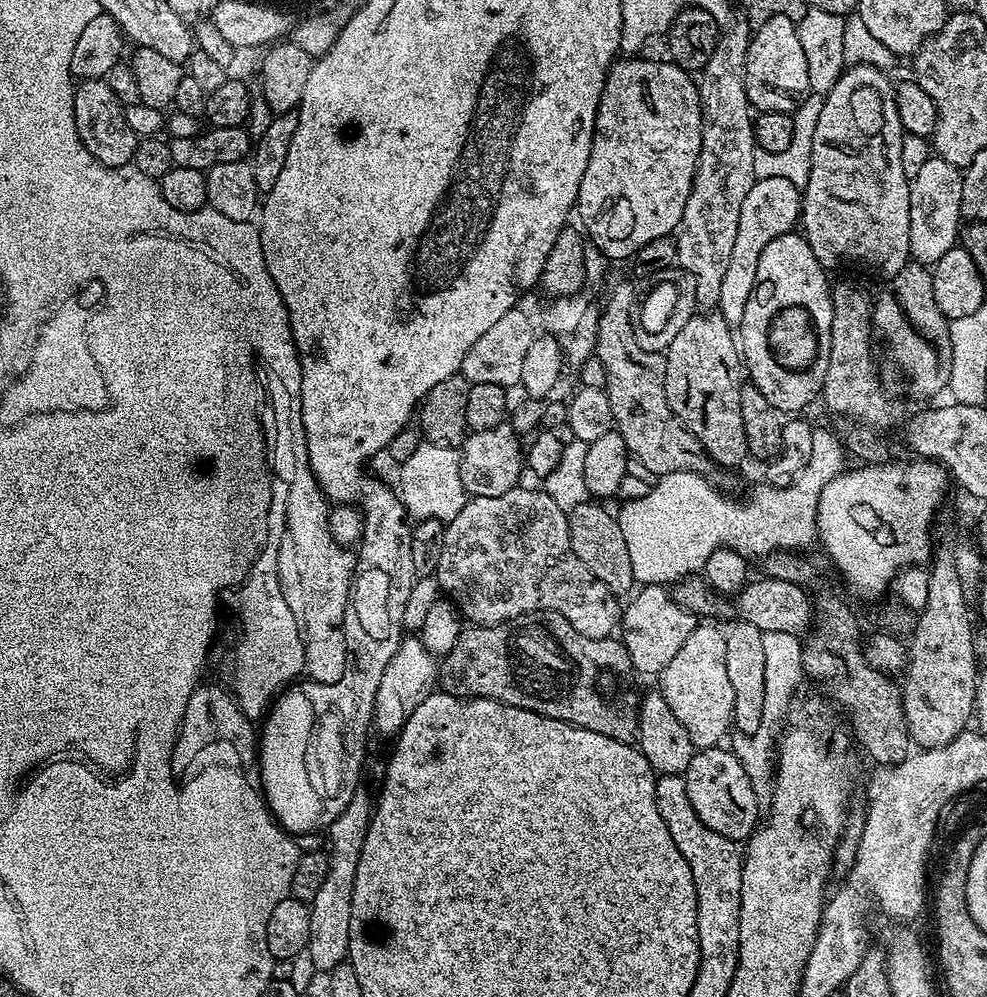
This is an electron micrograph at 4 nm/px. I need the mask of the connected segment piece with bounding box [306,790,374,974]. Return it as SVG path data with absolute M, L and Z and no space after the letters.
M357 790L354 798L346 802L346 810L334 818L334 822L327 828L326 837L332 849L327 849L328 869L326 878L322 881L322 887L318 894L314 894L311 905L308 909L310 914L310 934L308 935L308 946L306 951L310 954L310 962L314 962L317 973L328 974L340 963L348 959L348 947L350 946L350 906L354 894L354 874L358 874L358 858L362 854L362 842L366 838L368 823L372 821L372 809L374 807L373 797L367 796L364 790Z

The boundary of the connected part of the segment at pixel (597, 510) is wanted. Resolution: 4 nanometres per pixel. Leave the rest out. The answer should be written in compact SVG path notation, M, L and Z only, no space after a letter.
M585 502L569 511L568 533L570 534L570 542L574 549L574 554L578 555L578 558L585 563L586 568L600 582L605 583L606 588L611 590L612 593L617 596L623 596L626 593L626 595L629 595L636 583L633 578L633 562L630 561L630 552L627 549L626 538L623 537L622 528L618 524L616 516L596 504L599 503Z

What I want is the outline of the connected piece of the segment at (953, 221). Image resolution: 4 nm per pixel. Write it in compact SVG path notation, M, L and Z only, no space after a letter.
M931 156L920 171L909 181L910 192L910 242L912 260L925 266L936 264L946 251L954 248L962 224L961 169L944 159Z

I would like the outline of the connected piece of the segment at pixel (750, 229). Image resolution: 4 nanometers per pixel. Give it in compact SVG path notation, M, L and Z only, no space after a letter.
M760 176L754 186L750 186L750 194L746 194L746 202L742 202L742 215L738 220L738 235L734 238L734 251L730 256L730 270L722 284L720 304L728 307L726 319L729 325L739 326L744 317L746 302L750 302L750 294L756 285L756 267L758 258L774 238L793 231L797 227L802 211L802 192L797 181L781 176Z

